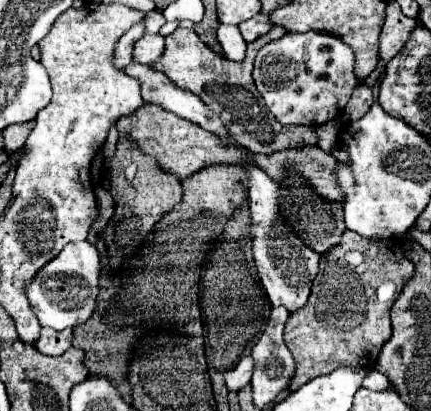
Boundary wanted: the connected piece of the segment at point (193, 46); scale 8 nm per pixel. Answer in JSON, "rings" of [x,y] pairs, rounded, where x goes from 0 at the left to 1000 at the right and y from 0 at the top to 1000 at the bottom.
{"rings":[[[640,61],[617,90],[575,109],[575,129],[561,153],[543,153],[478,114],[445,71],[408,71],[399,85],[385,90],[381,129],[367,148],[348,153],[348,163],[394,187],[394,197],[408,202],[418,217],[459,231],[478,255],[487,255],[487,265],[497,265],[497,275],[510,275],[510,290],[534,314],[538,333],[580,372],[631,377],[654,363],[701,363],[710,353],[738,353],[738,328],[729,309],[682,309],[645,299],[636,280],[617,265],[613,241],[585,197],[585,153],[599,119],[650,90],[650,80],[659,75]]]}

